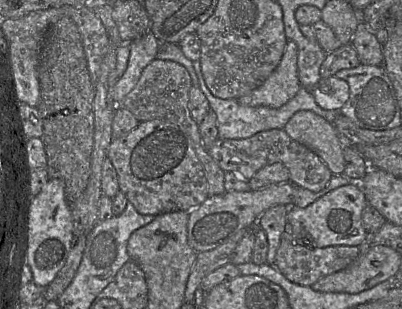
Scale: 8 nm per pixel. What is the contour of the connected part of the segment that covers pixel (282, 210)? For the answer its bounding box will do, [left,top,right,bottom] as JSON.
[257,205,288,265]

